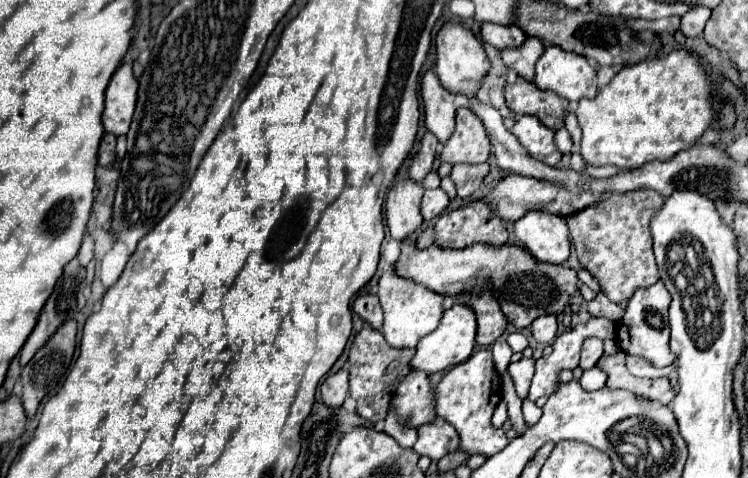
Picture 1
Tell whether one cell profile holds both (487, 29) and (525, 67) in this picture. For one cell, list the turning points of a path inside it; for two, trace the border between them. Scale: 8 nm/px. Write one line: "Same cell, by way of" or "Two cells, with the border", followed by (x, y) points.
Two cells, with the border (501, 51), (504, 50), (504, 48), (520, 47), (524, 43), (524, 40), (527, 38), (527, 36)

